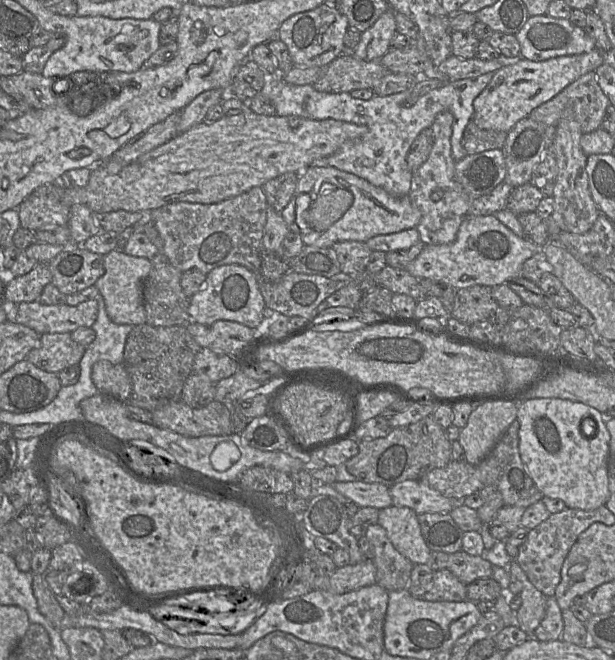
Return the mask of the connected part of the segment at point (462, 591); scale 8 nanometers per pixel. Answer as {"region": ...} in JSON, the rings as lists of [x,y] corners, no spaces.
{"region":[[[448,568],[434,571],[430,587],[422,597],[427,601],[463,602],[467,599],[467,585]]]}

